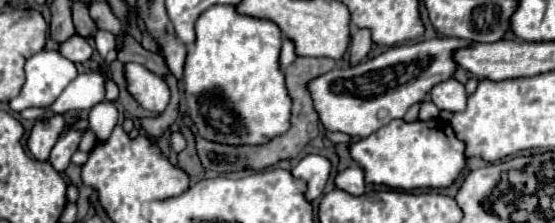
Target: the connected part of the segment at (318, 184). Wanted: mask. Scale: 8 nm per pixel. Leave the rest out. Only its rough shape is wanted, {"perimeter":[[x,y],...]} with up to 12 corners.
{"perimeter":[[306,155],[292,169],[308,183],[308,201],[322,195],[330,159]]}

